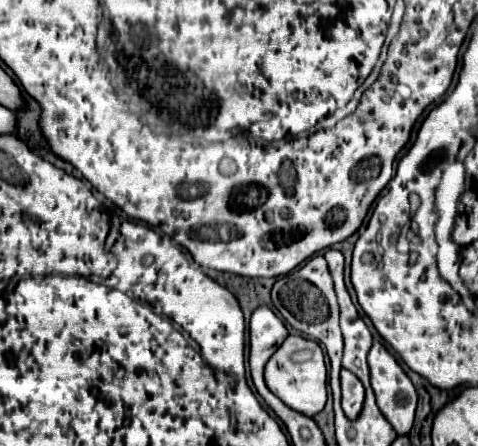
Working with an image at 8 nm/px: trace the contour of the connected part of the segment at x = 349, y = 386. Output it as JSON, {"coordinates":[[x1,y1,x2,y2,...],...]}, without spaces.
{"coordinates":[[342,369,342,409,348,419,356,419,364,405,364,387,356,375]]}

